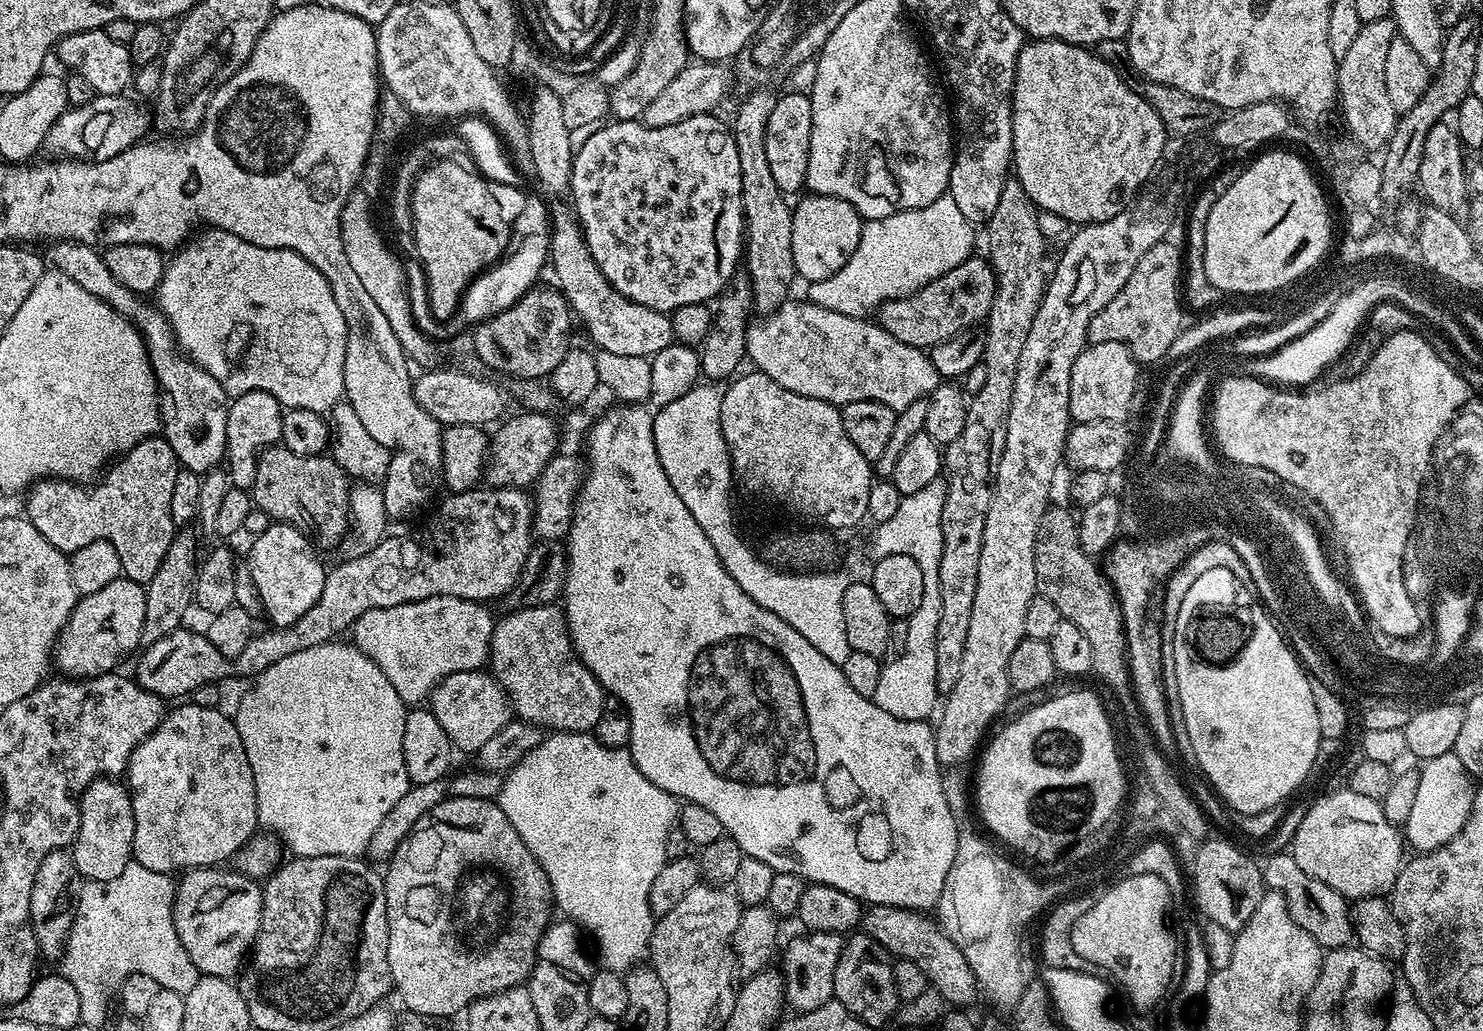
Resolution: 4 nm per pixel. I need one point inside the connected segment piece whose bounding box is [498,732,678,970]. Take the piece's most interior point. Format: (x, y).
(595, 823)

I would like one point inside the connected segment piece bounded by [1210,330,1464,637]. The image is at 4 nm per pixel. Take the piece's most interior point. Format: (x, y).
(1358, 447)

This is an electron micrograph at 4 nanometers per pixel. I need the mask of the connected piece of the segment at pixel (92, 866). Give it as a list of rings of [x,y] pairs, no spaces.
[[[97,778],[88,783],[86,790],[80,795],[80,821],[78,834],[70,845],[72,861],[85,881],[97,880],[110,882],[110,878],[118,878],[126,866],[133,863],[132,847],[134,846],[134,806],[132,794],[119,779]]]

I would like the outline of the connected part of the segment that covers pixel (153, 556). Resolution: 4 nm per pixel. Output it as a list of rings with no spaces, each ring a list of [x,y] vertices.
[[[163,435],[150,436],[123,453],[103,473],[105,476],[101,475],[95,481],[97,484],[89,492],[70,480],[45,478],[37,481],[32,490],[36,492],[27,493],[26,518],[36,527],[38,534],[46,538],[46,542],[56,544],[60,508],[64,512],[85,512],[76,524],[76,532],[68,536],[71,547],[78,549],[86,546],[86,542],[108,540],[114,550],[118,550],[118,558],[124,567],[123,575],[136,584],[147,585],[148,580],[158,574],[158,566],[162,566],[162,558],[166,558],[166,550],[170,550],[170,542],[178,531],[170,514],[170,498],[174,491],[174,478],[178,478],[180,469],[180,461]]]

